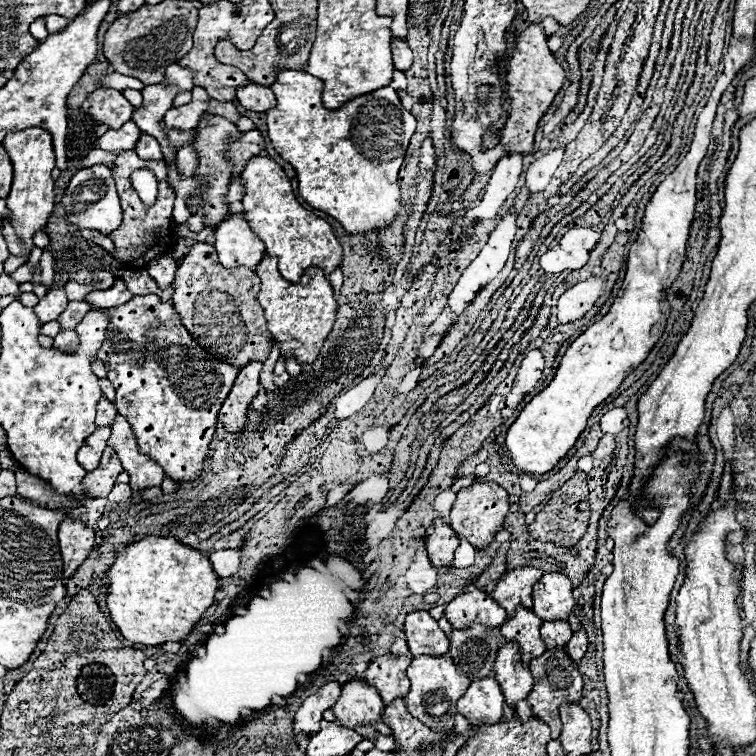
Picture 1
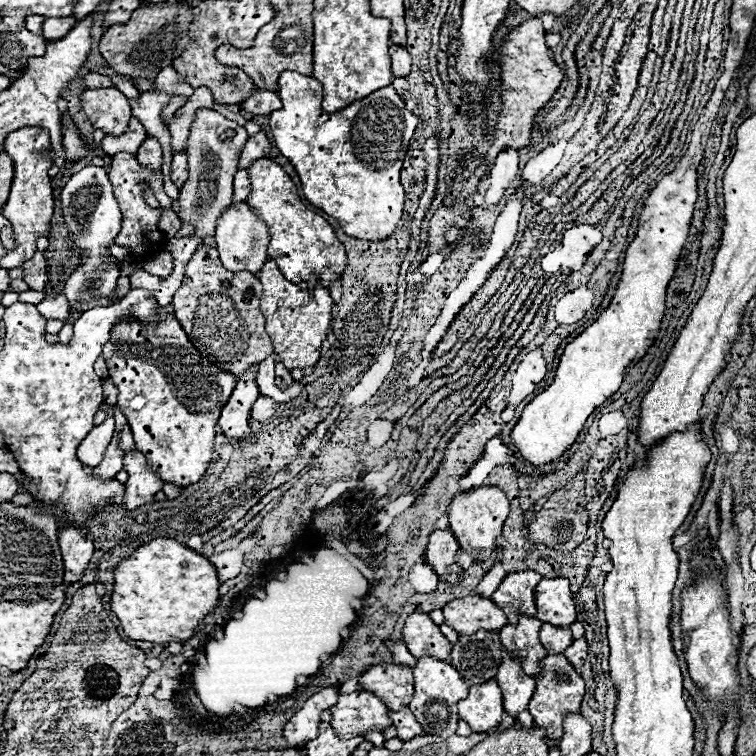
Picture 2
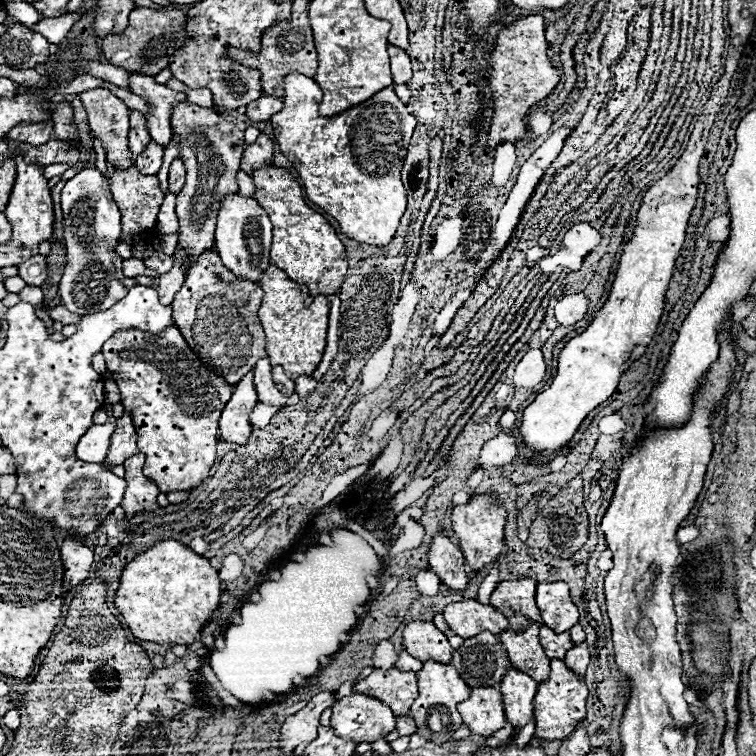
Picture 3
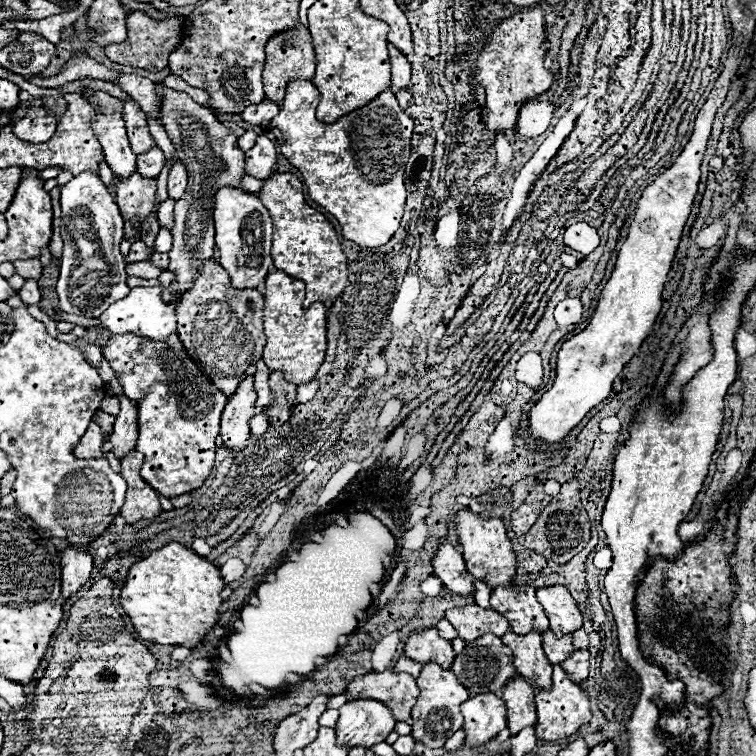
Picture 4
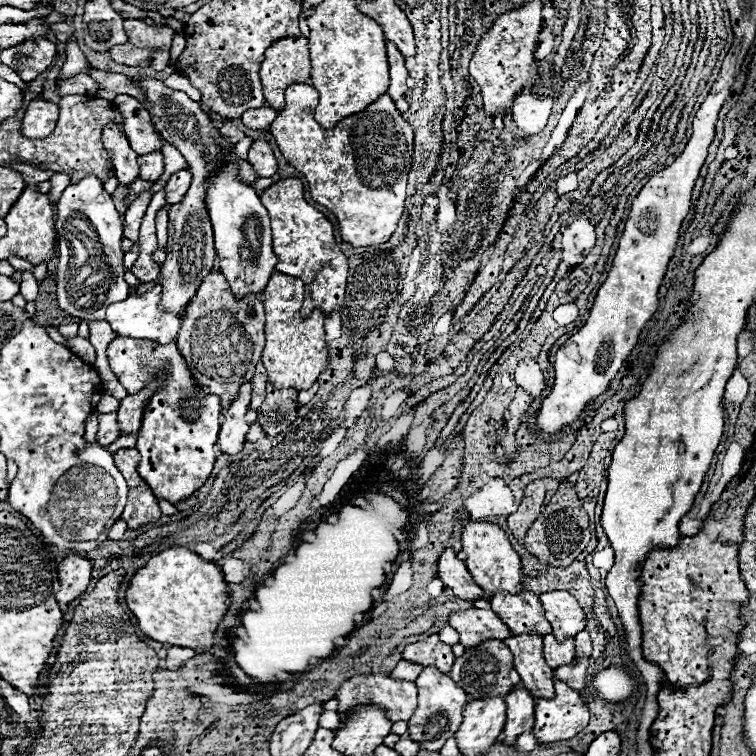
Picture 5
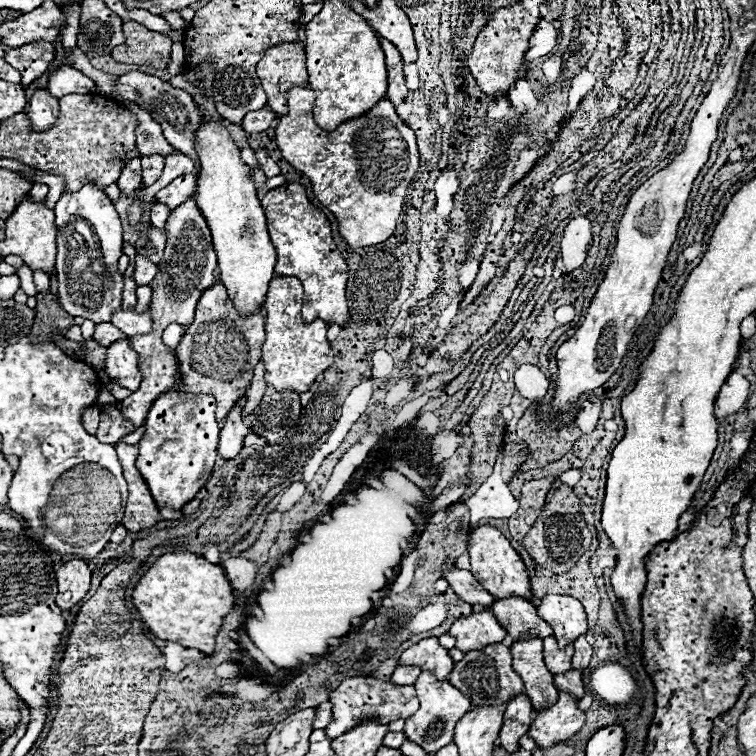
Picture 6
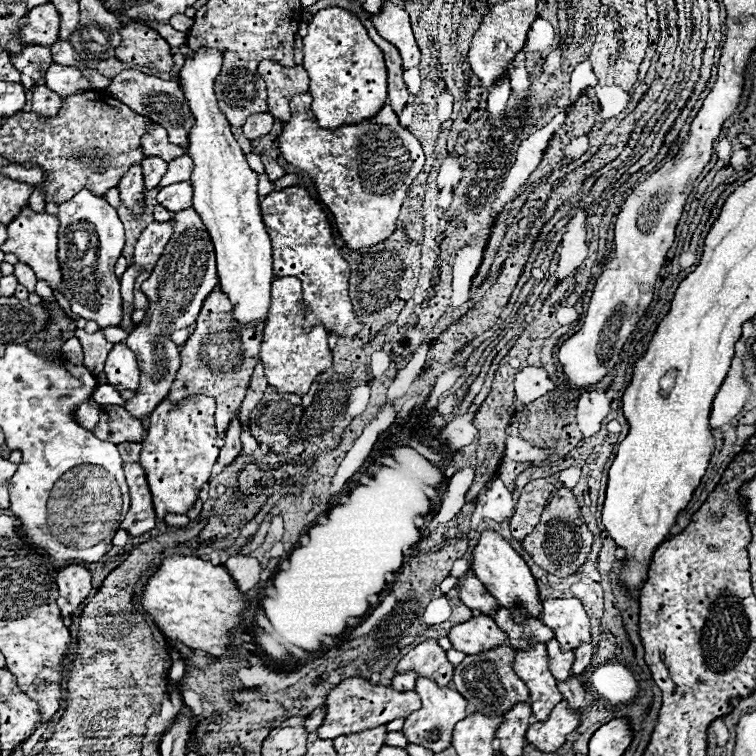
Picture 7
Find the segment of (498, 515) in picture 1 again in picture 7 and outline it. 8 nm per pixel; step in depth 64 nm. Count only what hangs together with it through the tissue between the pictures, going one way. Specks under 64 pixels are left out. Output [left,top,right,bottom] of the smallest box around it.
[472,530,542,624]

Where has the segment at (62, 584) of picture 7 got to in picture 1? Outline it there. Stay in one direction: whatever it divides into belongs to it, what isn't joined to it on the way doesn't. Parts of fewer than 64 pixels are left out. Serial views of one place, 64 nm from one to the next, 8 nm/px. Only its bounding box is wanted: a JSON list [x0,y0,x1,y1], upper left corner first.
[58,518,94,578]

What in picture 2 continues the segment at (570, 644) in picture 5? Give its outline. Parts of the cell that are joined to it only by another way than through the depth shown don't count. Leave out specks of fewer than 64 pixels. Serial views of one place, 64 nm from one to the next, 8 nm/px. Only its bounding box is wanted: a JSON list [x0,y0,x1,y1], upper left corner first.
[540,624,572,654]

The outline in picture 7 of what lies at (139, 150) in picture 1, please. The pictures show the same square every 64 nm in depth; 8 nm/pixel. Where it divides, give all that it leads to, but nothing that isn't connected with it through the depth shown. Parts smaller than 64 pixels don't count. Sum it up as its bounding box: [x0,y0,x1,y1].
[142,158,166,190]

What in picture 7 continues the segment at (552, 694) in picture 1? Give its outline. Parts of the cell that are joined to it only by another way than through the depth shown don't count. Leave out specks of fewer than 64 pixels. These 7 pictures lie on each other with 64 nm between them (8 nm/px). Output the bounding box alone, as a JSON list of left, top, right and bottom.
[526,700,580,754]

